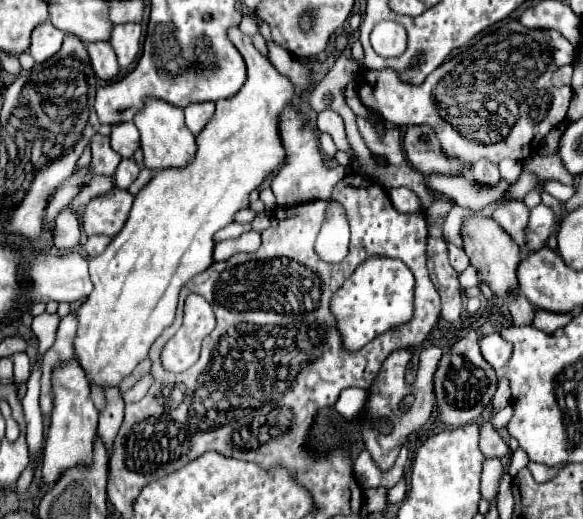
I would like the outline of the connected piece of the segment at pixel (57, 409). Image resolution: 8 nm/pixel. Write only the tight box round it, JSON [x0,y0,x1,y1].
[42,357,98,485]

